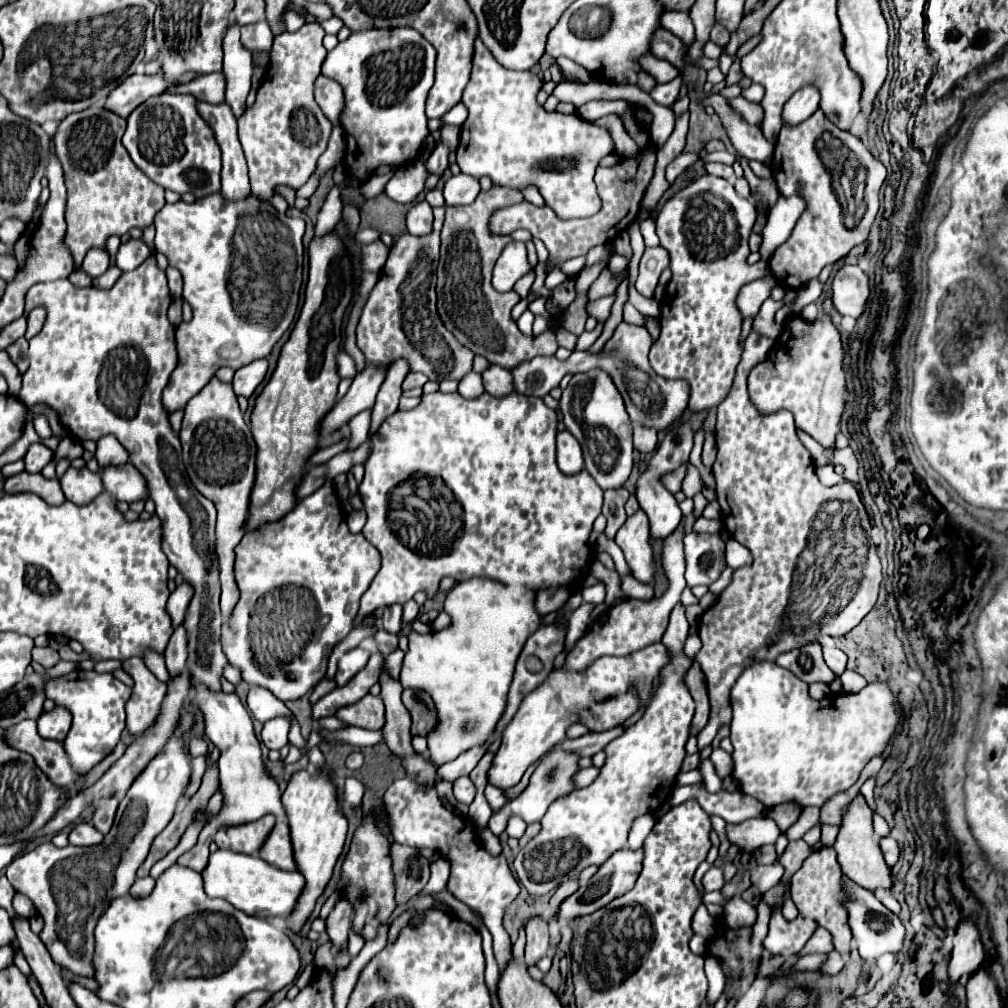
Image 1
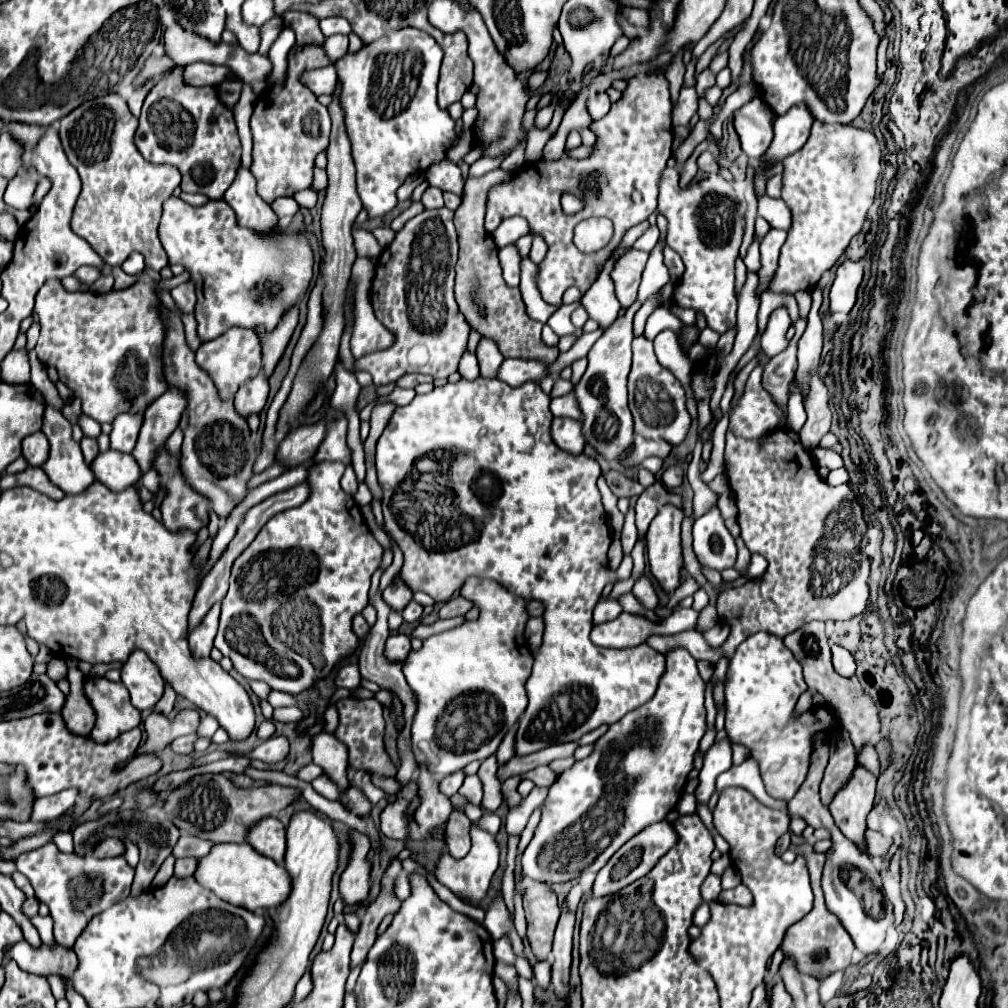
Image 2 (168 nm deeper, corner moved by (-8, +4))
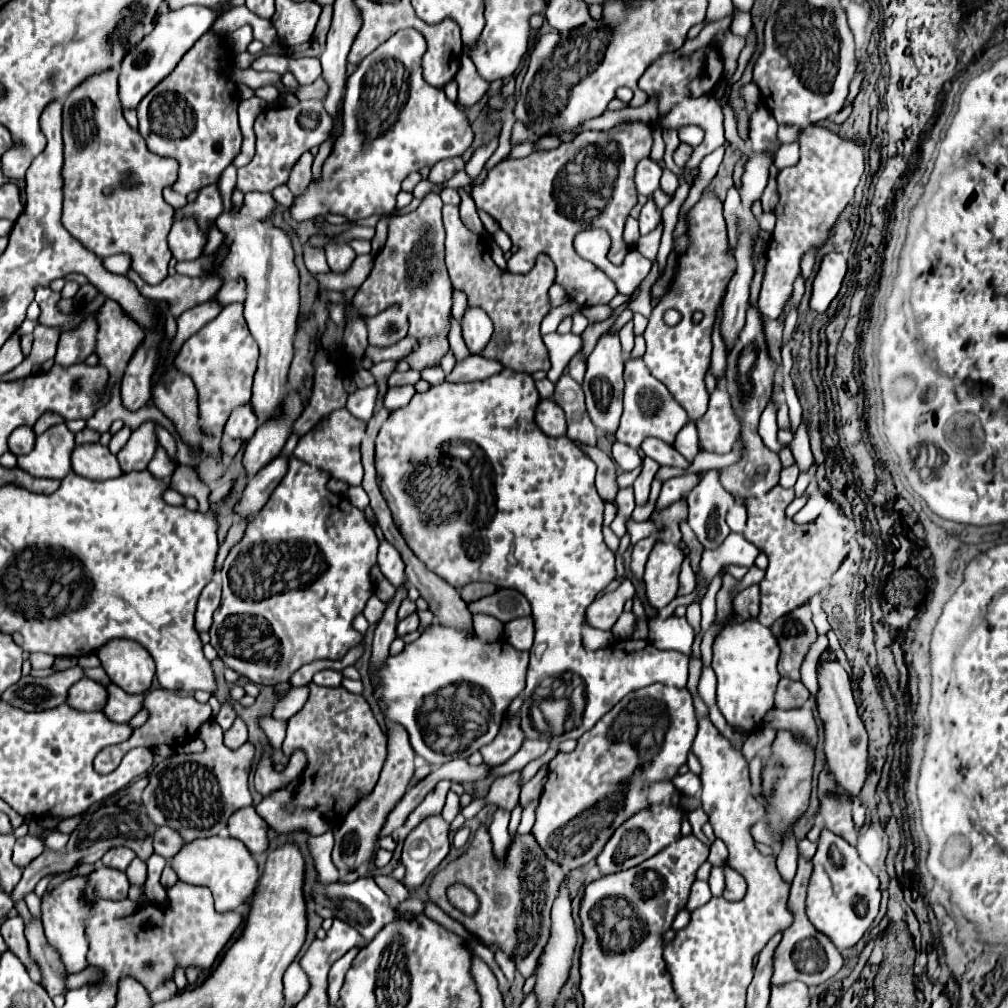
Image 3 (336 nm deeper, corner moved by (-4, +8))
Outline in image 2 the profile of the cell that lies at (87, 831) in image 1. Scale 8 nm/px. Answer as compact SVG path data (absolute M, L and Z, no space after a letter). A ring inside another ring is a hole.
M107 837L103 839L101 843L97 843L97 847L93 849L93 855L95 857L117 857L117 855L123 855L125 853L125 847L119 839L115 837Z

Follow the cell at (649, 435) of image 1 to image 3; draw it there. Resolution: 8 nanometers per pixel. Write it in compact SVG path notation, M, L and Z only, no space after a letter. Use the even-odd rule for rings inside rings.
M617 441L613 443L613 459L621 471L633 471L641 465L641 457L637 449L629 449L627 445L621 445Z

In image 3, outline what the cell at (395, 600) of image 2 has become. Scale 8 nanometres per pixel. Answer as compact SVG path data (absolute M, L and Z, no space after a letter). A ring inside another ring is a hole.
M383 539L379 545L379 569L395 587L405 583L405 563L399 551L387 539Z

